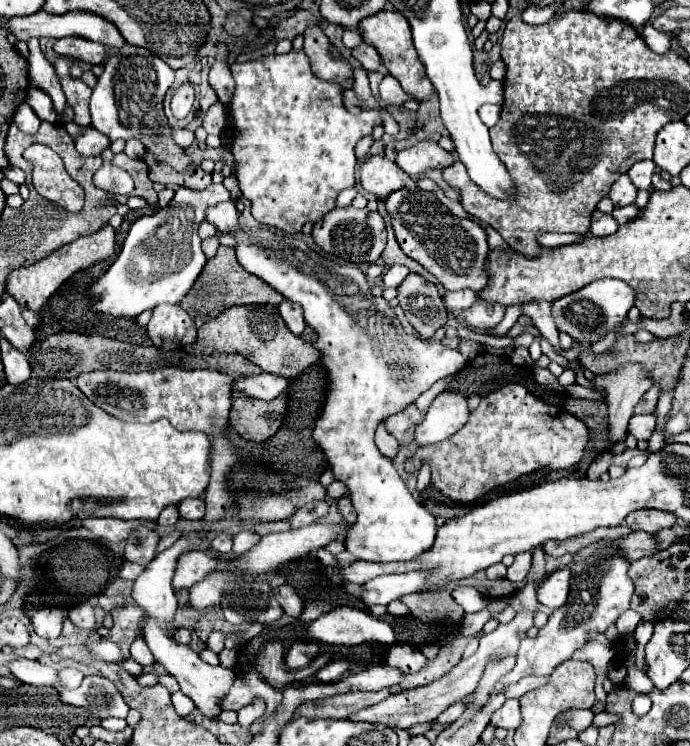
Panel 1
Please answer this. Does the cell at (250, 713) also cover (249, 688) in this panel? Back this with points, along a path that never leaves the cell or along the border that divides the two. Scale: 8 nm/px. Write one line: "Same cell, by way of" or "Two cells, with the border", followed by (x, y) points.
Two cells, with the border (237, 711), (252, 704), (256, 698), (266, 702), (266, 712), (249, 729)

